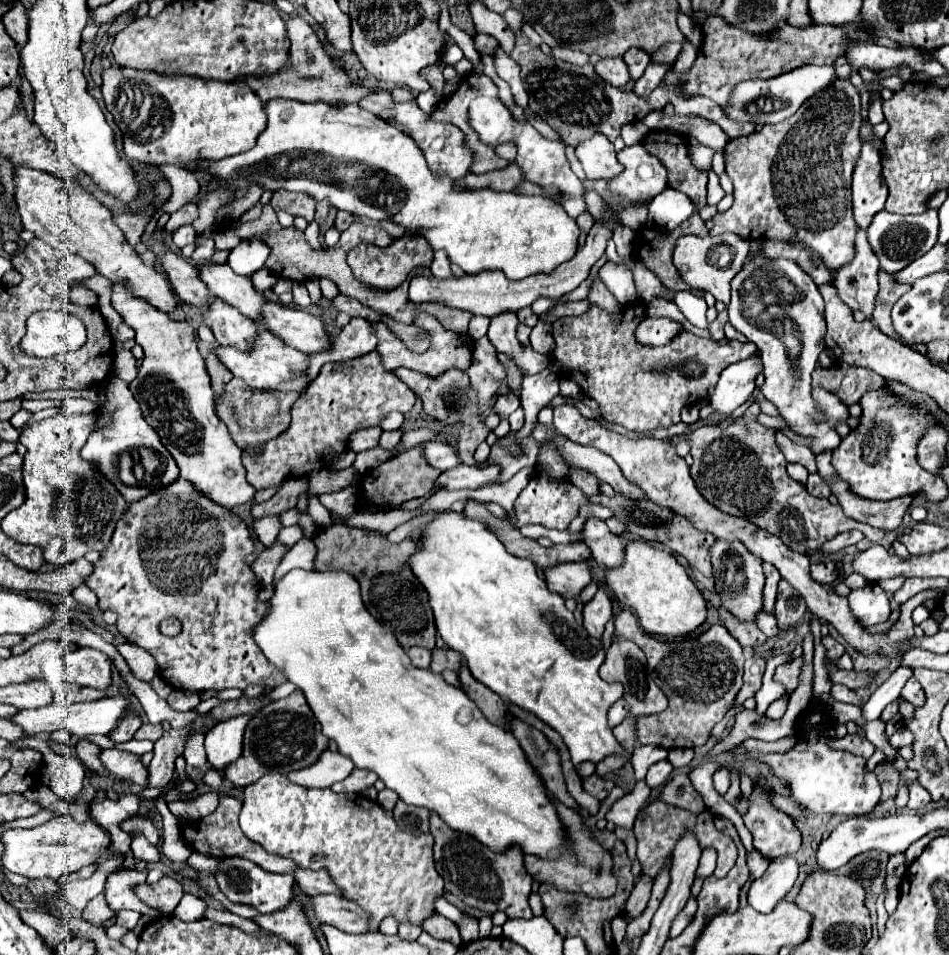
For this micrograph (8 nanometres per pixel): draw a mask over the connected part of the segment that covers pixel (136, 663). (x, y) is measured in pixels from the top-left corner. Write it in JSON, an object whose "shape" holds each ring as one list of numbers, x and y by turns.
{"shape":[[118,643,116,649,126,659,126,663,130,667,130,671,134,673,134,677,150,681,158,673,158,665,146,649,142,649,138,645,132,645,132,643]]}

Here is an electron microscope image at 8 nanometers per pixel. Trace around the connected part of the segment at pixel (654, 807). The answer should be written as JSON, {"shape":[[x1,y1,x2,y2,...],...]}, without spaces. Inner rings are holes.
{"shape":[[652,803,650,807,646,807,646,811,642,811,634,823,634,835,638,841,638,861,642,865,642,873,648,877,656,877,666,865,670,865,672,861,672,851,674,851,674,843,678,843,678,839,682,839,682,835,690,831,696,835,698,843,702,849,716,849,718,853,718,863,714,869,716,877,724,877,736,863,736,845,730,837,724,837,718,833,718,829,714,827,714,815,710,811,704,811,700,815,692,815,688,811,682,811,678,807,668,807,666,803]]}

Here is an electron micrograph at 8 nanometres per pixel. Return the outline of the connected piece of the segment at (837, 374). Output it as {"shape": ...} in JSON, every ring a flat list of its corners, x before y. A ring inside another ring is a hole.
{"shape":[[836,363,830,369,814,369,812,387,822,387,834,393,846,407,856,405,866,391,888,389,888,383,868,367,848,367]]}

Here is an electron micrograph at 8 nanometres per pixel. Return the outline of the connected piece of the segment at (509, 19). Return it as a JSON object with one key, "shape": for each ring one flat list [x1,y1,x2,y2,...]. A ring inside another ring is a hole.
{"shape":[[508,9,502,17,506,19,506,23,510,25,510,29,512,29,516,35,522,35,522,31,520,31,520,27,522,27,522,15,520,15,516,9]]}

